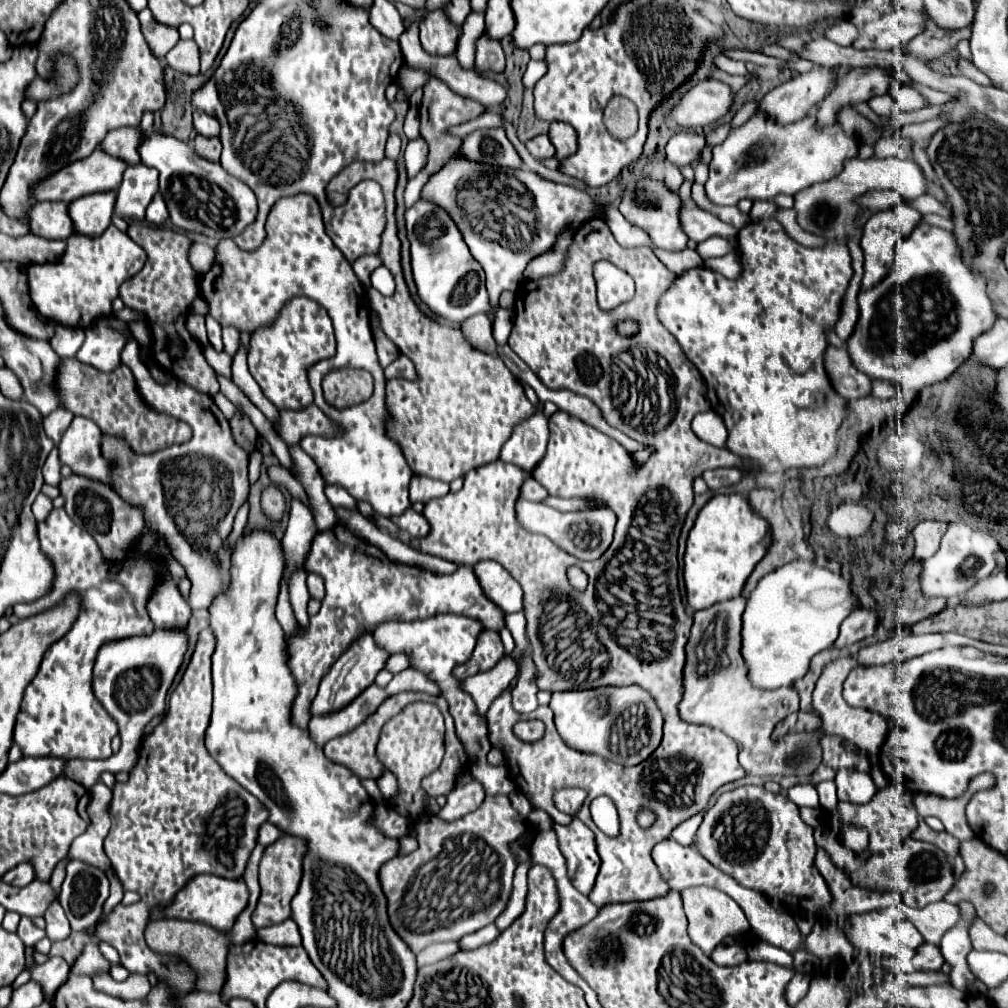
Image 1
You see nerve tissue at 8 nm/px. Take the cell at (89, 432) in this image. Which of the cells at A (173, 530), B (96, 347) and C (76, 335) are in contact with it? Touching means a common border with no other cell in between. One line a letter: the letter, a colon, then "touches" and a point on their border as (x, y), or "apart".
A: touches (109, 459)
B: apart
C: apart

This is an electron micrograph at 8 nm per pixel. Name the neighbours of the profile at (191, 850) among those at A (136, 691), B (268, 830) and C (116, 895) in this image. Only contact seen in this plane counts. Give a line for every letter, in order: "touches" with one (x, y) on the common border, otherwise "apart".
A: touches (138, 755)
B: touches (258, 831)
C: touches (118, 877)

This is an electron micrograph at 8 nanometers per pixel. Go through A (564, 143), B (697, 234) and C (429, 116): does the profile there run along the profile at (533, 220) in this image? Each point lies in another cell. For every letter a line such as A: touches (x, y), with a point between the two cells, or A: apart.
A: apart
B: apart
C: touches (434, 174)

